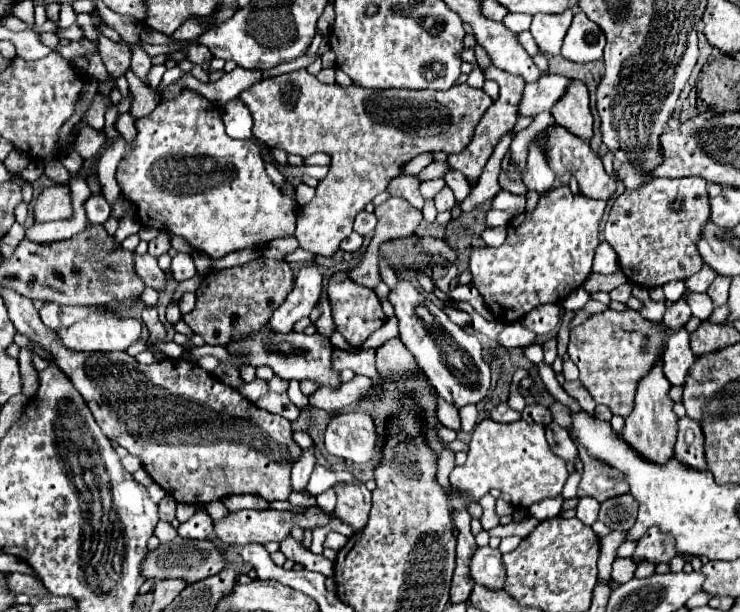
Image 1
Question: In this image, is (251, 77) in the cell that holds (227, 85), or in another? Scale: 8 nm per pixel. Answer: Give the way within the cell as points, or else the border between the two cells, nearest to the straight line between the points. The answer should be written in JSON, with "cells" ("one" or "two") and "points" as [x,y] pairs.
{"cells":"one","points":[[239,82]]}

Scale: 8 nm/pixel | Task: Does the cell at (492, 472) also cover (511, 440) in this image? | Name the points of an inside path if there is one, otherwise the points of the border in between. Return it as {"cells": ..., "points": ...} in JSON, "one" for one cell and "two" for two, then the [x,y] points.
{"cells":"one","points":[[496,454]]}

